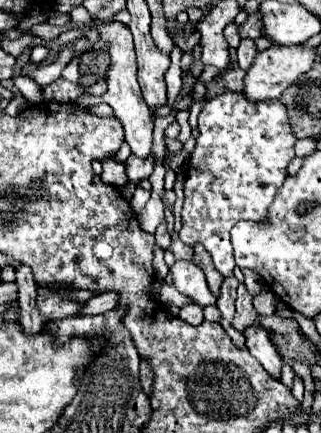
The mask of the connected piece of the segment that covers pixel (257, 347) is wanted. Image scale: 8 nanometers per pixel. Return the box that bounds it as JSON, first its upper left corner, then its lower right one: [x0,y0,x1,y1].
[245,325,283,381]

